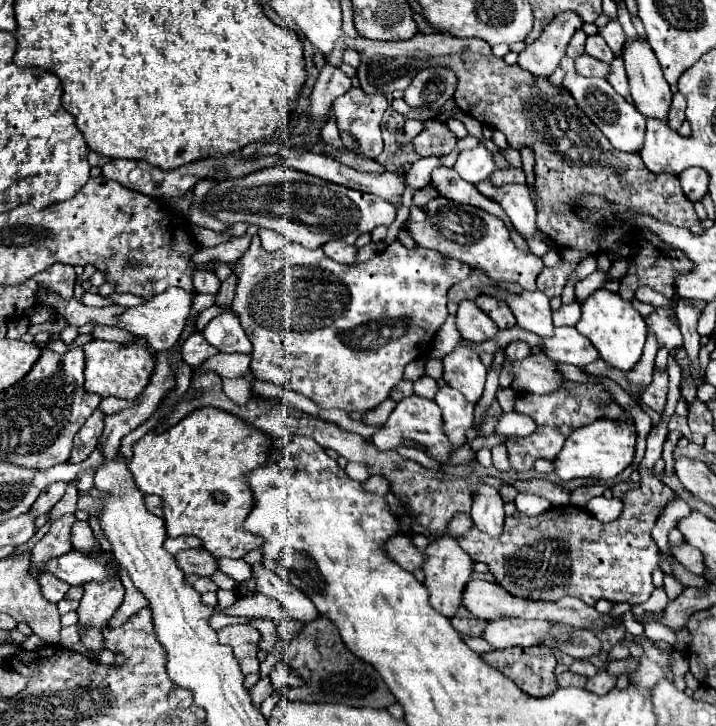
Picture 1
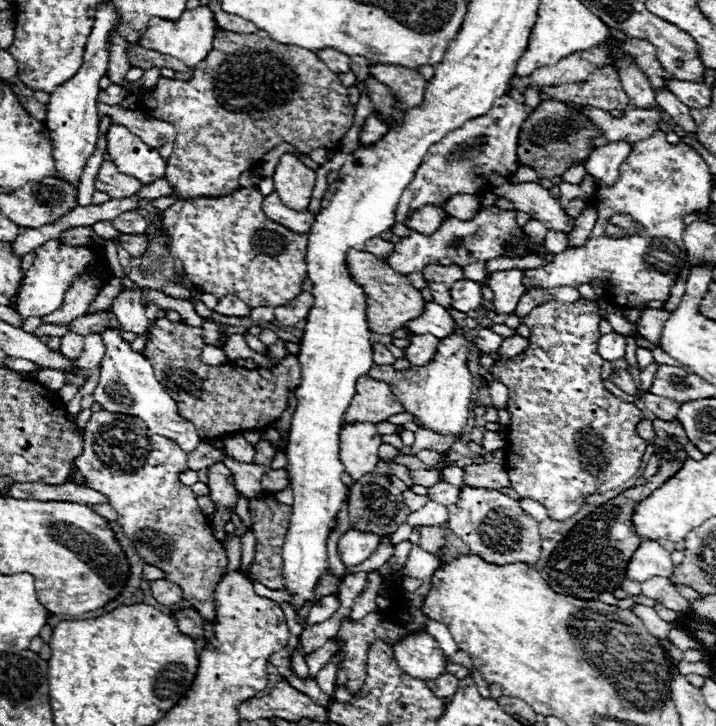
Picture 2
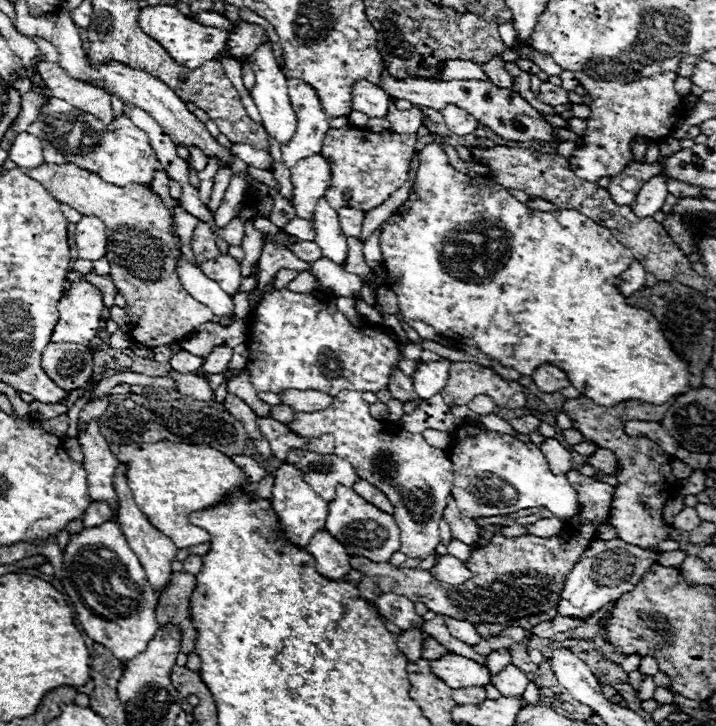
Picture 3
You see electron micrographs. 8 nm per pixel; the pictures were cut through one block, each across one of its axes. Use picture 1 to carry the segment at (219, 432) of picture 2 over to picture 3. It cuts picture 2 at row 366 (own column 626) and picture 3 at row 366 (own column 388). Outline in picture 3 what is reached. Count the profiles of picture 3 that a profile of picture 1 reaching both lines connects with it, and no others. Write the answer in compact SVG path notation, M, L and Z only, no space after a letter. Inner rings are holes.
M50 342L42 354L44 372L62 388L76 390L92 376L92 354L82 344Z

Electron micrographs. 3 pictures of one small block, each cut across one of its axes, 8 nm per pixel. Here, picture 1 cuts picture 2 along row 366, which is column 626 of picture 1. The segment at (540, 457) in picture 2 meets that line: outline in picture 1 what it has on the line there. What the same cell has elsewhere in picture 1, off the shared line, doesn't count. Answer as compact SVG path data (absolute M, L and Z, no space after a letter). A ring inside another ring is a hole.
M670 358L668 360L668 402L662 422L652 434L648 434L646 456L640 466L640 486L622 494L622 514L612 522L598 522L588 510L578 506L550 508L538 516L526 516L514 512L504 520L504 532L500 538L488 538L488 534L472 528L468 534L454 536L464 552L470 554L474 562L484 562L494 574L496 582L508 590L512 596L526 600L556 602L564 596L574 596L594 606L600 598L610 602L630 602L642 604L654 592L652 572L658 568L658 546L654 544L650 532L658 520L656 510L664 510L668 502L678 498L666 484L650 474L654 462L662 456L662 444L668 434L668 420L674 414L676 402L680 398L680 368Z

